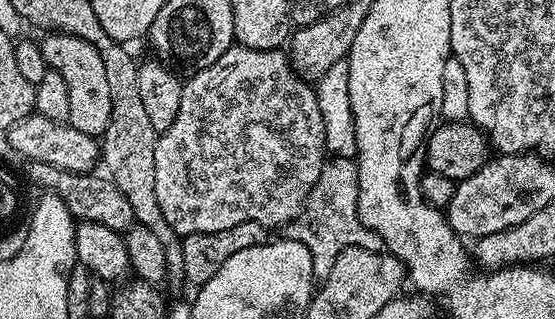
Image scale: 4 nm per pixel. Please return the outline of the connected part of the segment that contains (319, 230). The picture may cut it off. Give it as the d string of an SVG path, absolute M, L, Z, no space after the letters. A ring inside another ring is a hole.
M331 159L326 161L313 190L307 195L303 211L285 228L286 235L290 239L301 242L309 250L309 254L313 258L313 274L316 281L319 282L326 278L329 270L333 270L333 262L337 262L337 254L341 254L346 248L364 248L374 252L384 251L382 238L377 233L368 230L361 222L359 211L353 202L347 204L347 212L327 212L327 196L331 196L335 192L334 186L331 185L331 172L339 172L343 168L342 162L339 161L342 159Z

